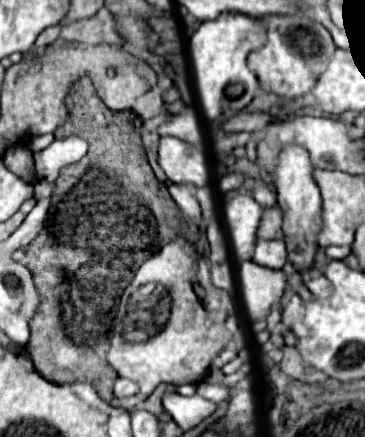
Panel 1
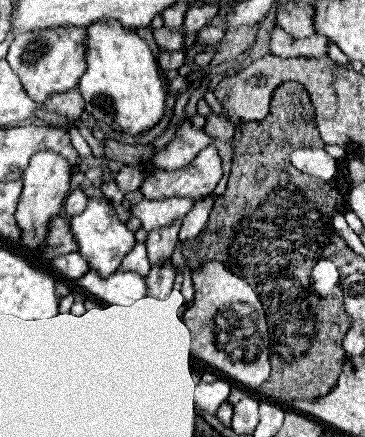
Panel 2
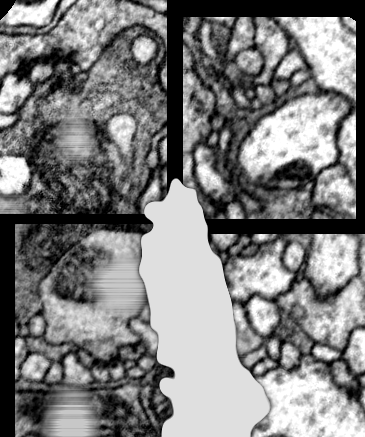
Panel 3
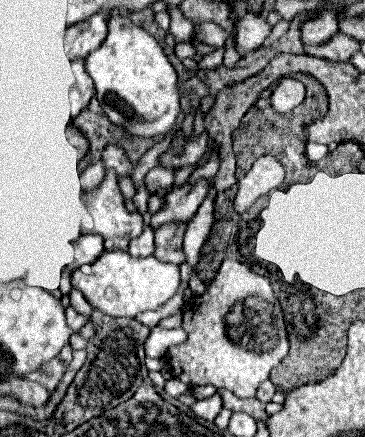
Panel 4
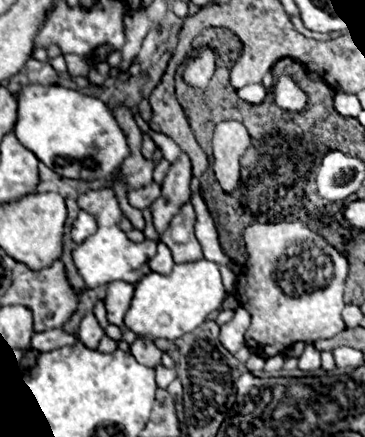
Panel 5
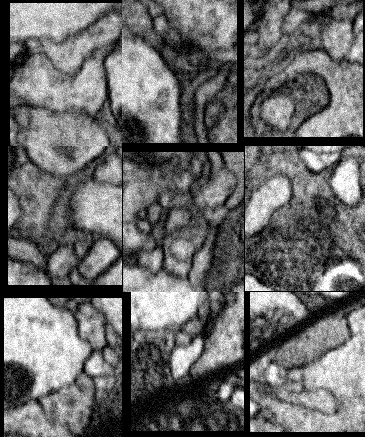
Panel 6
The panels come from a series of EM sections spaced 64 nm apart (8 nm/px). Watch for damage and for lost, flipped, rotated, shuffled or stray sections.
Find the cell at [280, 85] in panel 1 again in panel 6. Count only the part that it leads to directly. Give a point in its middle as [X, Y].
[68, 56]

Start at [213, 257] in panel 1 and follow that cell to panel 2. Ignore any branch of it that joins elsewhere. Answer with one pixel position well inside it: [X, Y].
[161, 242]

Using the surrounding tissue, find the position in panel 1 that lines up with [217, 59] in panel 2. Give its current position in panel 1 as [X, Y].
[156, 48]

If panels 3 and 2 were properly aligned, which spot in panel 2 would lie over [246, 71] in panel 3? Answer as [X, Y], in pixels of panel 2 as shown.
[205, 50]

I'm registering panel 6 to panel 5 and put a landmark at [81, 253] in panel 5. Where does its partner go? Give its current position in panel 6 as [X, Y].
[93, 195]

